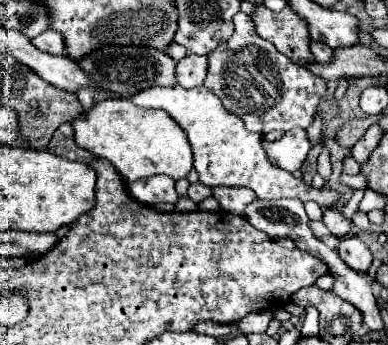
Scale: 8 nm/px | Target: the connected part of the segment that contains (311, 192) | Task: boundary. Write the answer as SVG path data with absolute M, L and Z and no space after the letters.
M181 85L175 87L155 87L131 97L133 103L147 109L163 109L167 111L187 133L189 143L193 147L193 167L199 173L199 181L207 187L249 187L257 193L259 199L283 199L293 197L299 201L315 201L321 207L333 207L337 203L337 193L329 187L325 189L305 189L305 181L293 177L291 173L271 165L261 147L261 135L251 133L239 117L229 113L219 97L215 97L207 87L199 85L193 89L185 89Z

